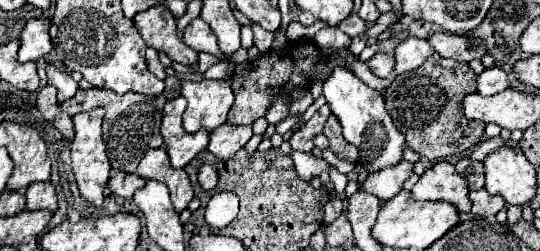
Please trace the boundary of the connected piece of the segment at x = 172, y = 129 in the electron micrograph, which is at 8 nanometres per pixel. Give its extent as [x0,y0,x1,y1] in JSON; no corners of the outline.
[162,97,208,167]

